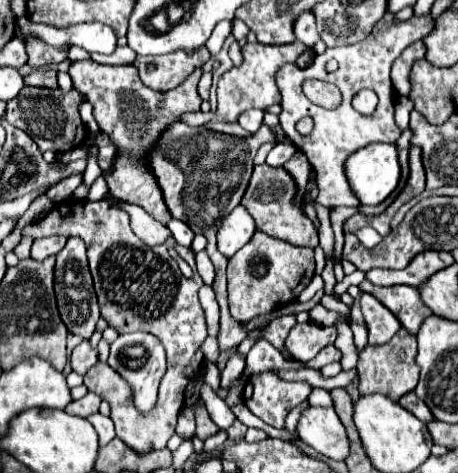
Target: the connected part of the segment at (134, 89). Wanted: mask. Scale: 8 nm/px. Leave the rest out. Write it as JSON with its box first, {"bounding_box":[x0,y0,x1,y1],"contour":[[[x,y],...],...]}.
{"bounding_box":[69,60,203,224],"contour":[[[77,60],[69,66],[69,76],[73,80],[73,88],[87,96],[87,102],[93,106],[93,118],[97,120],[101,132],[109,134],[111,140],[119,146],[119,154],[113,162],[113,170],[105,174],[109,194],[117,200],[137,204],[145,208],[155,220],[167,224],[171,214],[163,202],[161,190],[147,168],[147,152],[157,142],[159,134],[171,122],[177,122],[183,112],[195,112],[201,106],[201,96],[197,92],[197,82],[203,70],[195,70],[181,86],[169,92],[155,92],[147,88],[133,64],[127,66],[103,66],[93,60]]]}

